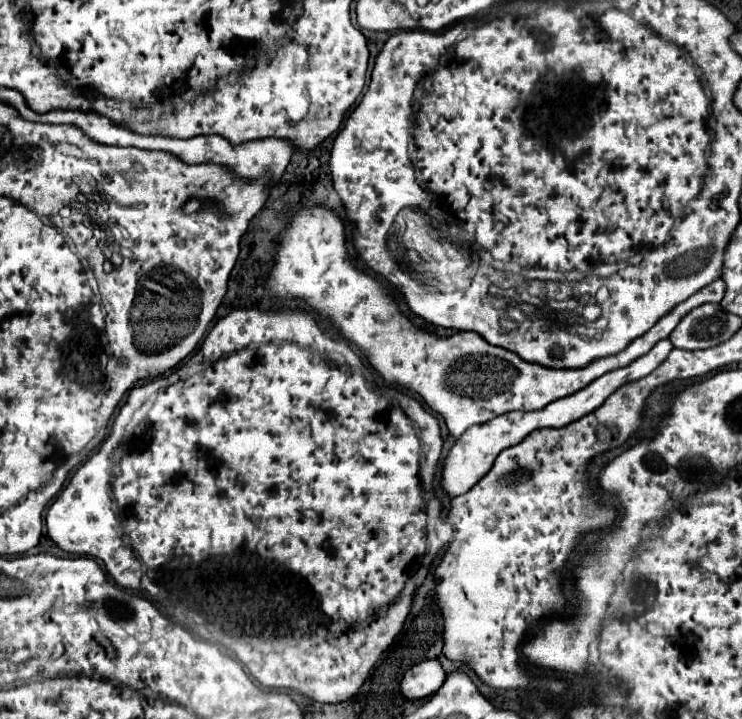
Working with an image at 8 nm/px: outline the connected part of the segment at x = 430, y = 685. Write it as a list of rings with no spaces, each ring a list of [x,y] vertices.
[[[427,659],[411,667],[403,681],[401,681],[401,693],[407,699],[421,699],[429,697],[439,691],[439,687],[445,683],[445,671],[437,659]]]

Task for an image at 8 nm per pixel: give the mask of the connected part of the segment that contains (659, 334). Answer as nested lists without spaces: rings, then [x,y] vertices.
[[[313,207],[301,209],[291,225],[283,229],[279,237],[279,251],[273,271],[265,287],[273,297],[297,297],[303,299],[308,309],[319,311],[323,317],[339,329],[347,341],[357,343],[369,357],[371,365],[383,375],[385,381],[397,381],[399,385],[415,391],[433,411],[443,415],[449,433],[459,439],[471,425],[487,423],[497,415],[509,411],[537,411],[561,397],[573,395],[587,387],[597,377],[621,369],[637,357],[649,353],[649,349],[667,339],[677,323],[701,303],[719,303],[725,297],[725,281],[717,279],[705,289],[697,291],[689,301],[683,301],[661,317],[657,325],[621,353],[605,359],[597,359],[585,369],[549,369],[523,361],[517,353],[485,343],[477,333],[461,331],[447,339],[423,333],[415,329],[397,309],[387,291],[365,271],[359,271],[349,261],[345,249],[343,221],[329,209]]]

